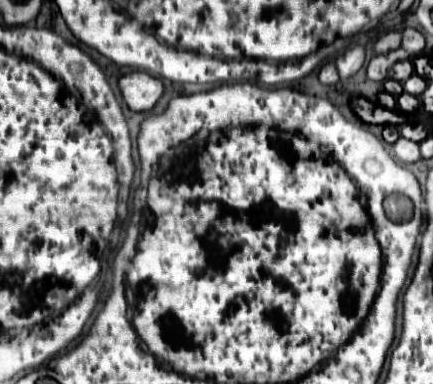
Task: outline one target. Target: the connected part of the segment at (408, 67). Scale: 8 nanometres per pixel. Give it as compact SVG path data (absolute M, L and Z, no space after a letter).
M402 60L402 62L396 62L392 68L390 68L390 78L392 80L398 80L398 82L406 82L406 78L410 78L414 74L414 64L412 60Z

